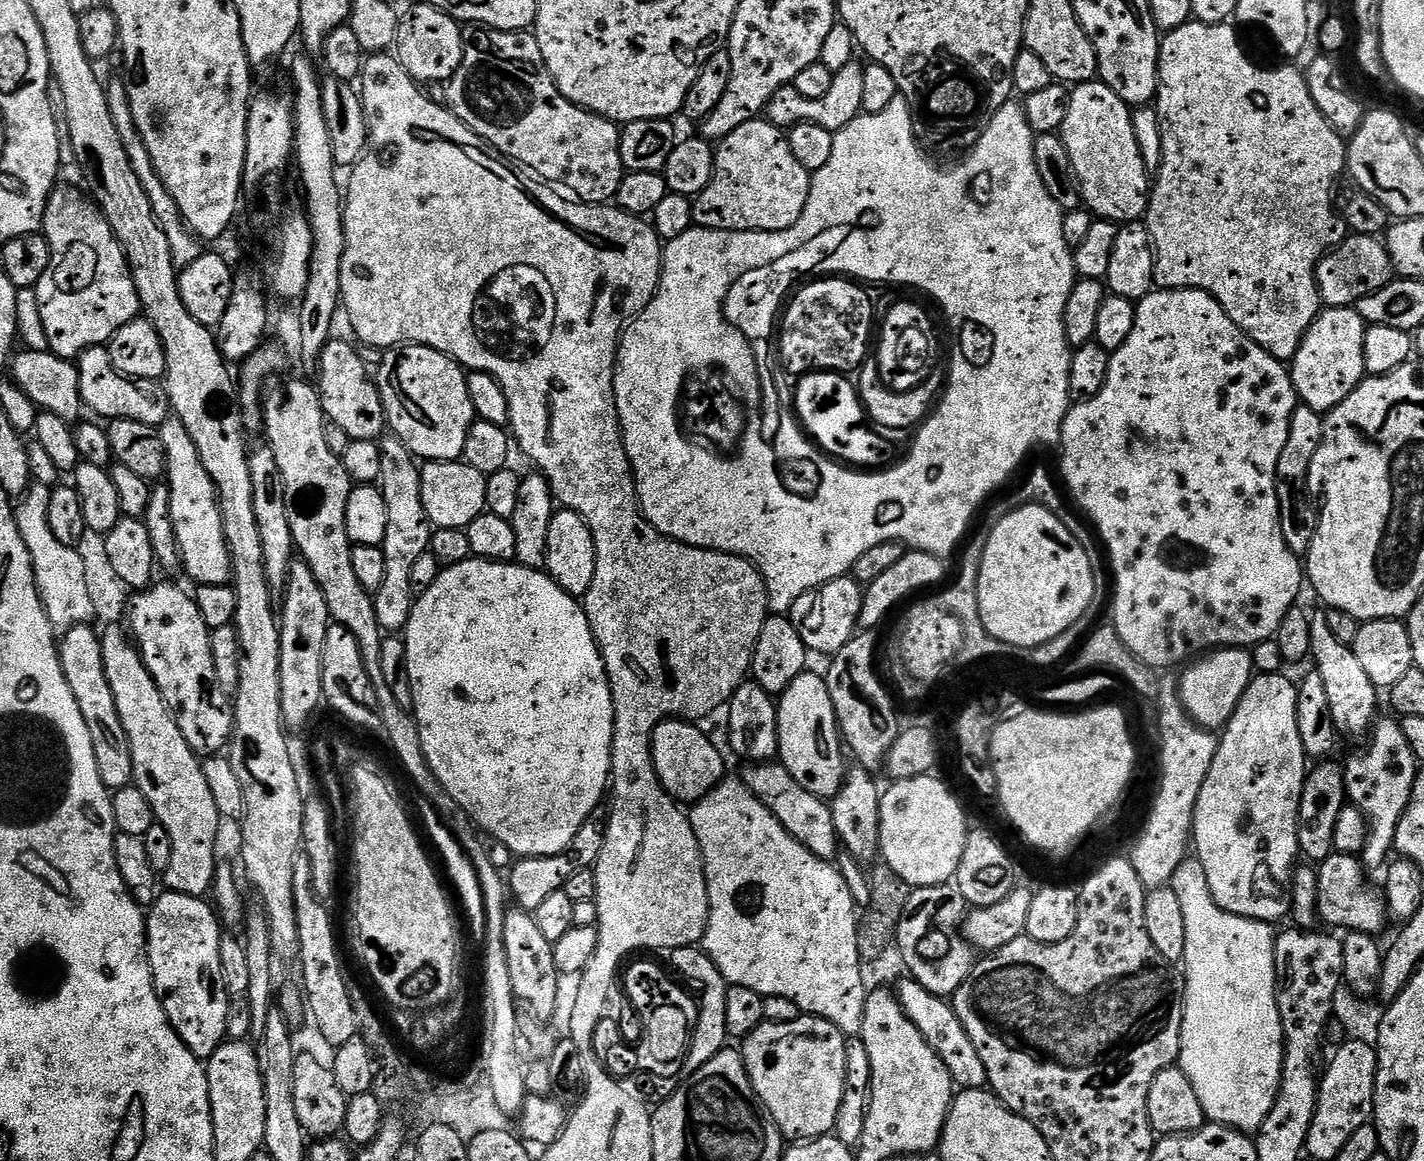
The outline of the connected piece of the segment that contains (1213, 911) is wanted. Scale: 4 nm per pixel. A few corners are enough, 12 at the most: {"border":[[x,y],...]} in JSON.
{"border":[[1195,858],[1178,1067],[1205,1117],[1259,1132],[1280,1092],[1273,925]]}

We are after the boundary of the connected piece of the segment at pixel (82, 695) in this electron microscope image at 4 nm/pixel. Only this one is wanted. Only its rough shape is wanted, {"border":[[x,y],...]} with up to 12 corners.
{"border":[[80,624],[58,647],[86,718],[98,774],[133,783],[130,738],[118,718],[101,633]]}

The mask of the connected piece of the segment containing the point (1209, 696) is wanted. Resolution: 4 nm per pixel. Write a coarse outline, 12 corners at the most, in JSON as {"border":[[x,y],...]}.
{"border":[[1218,648],[1178,680],[1201,728],[1223,729],[1253,678],[1251,651]]}

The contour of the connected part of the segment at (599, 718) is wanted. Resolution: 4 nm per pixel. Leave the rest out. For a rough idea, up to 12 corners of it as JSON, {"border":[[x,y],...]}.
{"border":[[469,558],[415,597],[421,750],[559,856],[612,775],[583,603]]}

